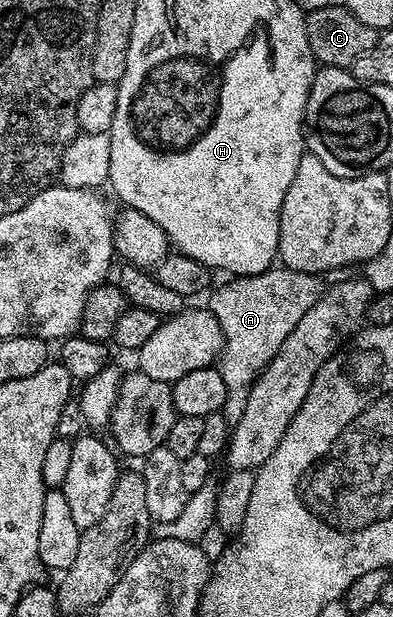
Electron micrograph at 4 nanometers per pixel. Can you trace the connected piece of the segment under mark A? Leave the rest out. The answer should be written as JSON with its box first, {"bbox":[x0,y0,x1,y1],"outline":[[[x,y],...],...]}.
{"bbox":[211,267,321,427],"outline":[[[272,267],[252,277],[235,277],[223,285],[211,297],[211,314],[221,323],[223,350],[217,358],[221,379],[225,379],[227,398],[221,412],[234,427],[245,411],[245,399],[251,384],[259,378],[260,372],[277,355],[281,343],[301,323],[301,315],[317,303],[321,292],[320,278],[313,273]]]}

